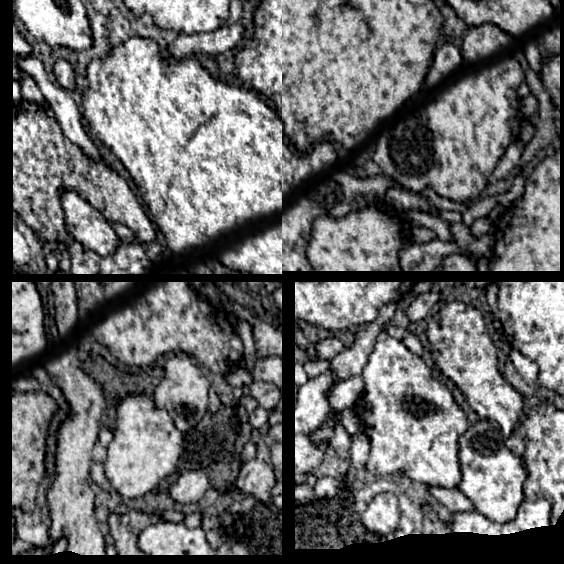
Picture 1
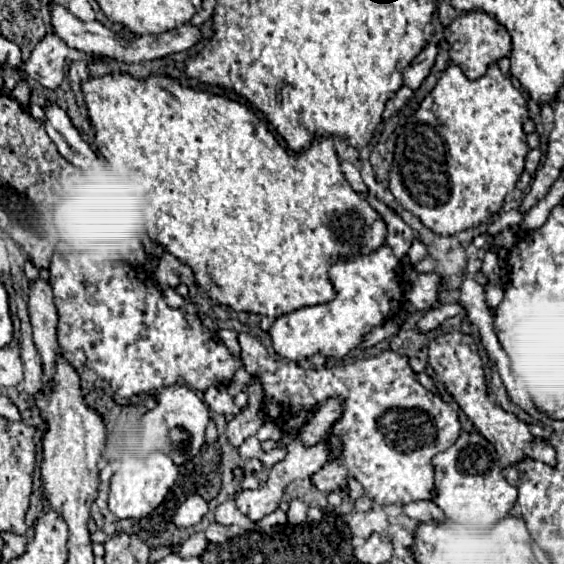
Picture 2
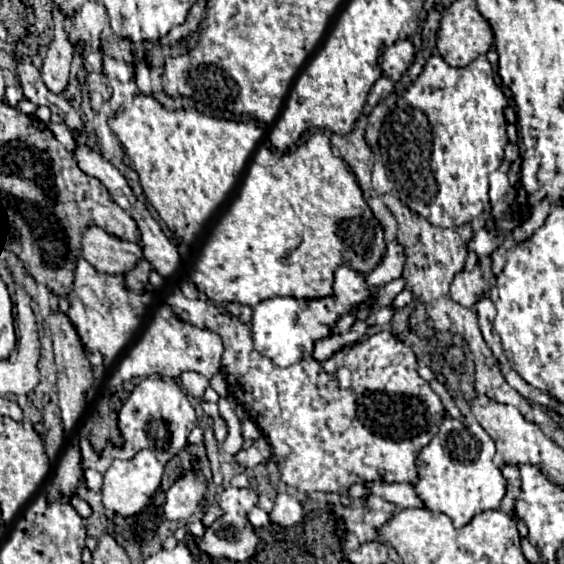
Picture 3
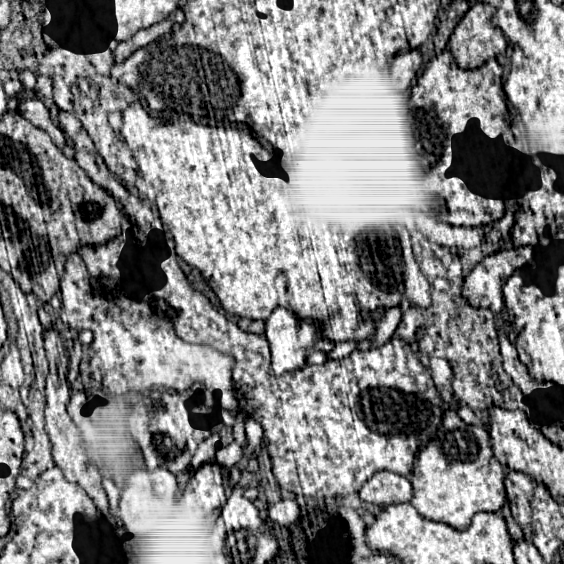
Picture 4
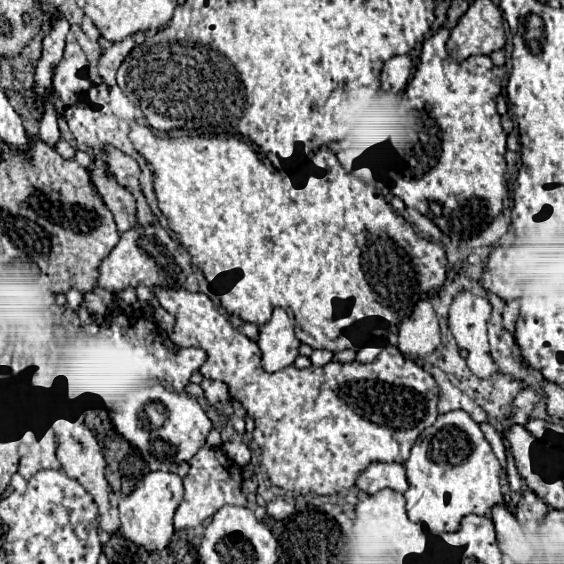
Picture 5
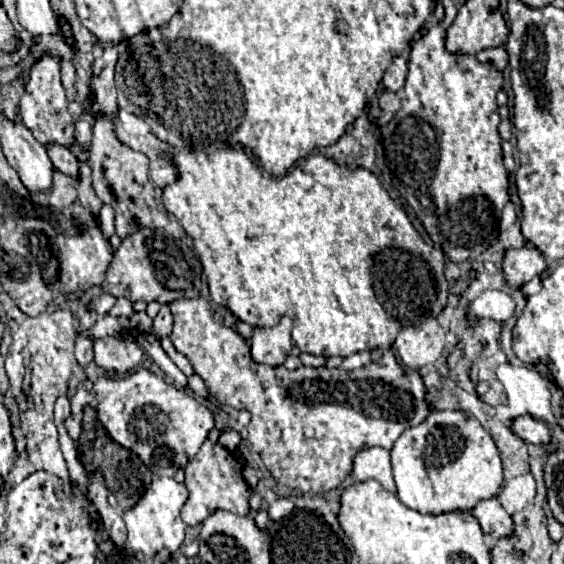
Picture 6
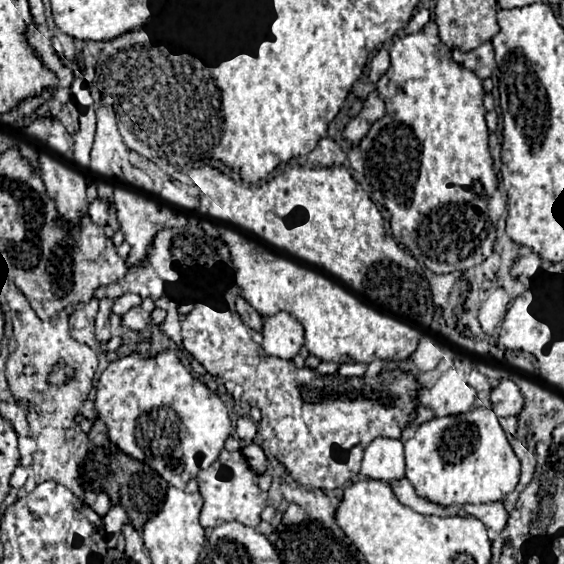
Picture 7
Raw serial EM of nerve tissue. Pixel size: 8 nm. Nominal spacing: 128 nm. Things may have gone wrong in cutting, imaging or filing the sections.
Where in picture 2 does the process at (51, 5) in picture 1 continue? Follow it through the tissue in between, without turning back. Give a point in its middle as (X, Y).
(94, 38)

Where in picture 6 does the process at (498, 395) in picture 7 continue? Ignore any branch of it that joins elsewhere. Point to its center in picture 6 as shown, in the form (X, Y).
(535, 432)

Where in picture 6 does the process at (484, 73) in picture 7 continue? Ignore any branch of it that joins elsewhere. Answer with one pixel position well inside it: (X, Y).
(498, 56)

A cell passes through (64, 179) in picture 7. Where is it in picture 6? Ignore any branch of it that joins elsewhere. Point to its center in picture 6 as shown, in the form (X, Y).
(30, 158)

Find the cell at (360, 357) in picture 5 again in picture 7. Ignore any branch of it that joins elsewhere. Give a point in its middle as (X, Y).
(351, 369)

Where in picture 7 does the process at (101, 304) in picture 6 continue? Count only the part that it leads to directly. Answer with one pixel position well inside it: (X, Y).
(82, 327)

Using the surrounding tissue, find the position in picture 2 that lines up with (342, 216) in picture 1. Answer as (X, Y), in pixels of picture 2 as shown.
(357, 244)

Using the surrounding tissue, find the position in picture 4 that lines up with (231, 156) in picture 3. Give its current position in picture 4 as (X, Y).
(215, 145)

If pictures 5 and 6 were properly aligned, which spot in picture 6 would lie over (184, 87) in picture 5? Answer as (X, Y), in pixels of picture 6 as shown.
(184, 87)

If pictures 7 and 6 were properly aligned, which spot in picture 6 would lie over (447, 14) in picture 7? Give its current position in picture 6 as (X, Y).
(462, 17)

